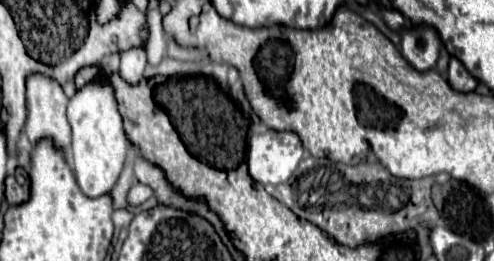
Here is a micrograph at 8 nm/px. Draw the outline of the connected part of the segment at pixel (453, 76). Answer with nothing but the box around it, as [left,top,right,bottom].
[448,59,478,93]

